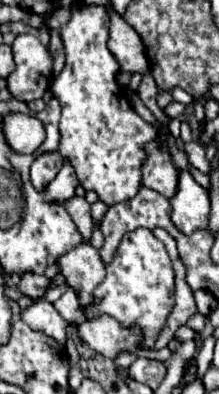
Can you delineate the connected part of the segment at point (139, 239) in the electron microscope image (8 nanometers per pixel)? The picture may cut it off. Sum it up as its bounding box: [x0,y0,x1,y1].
[88,229,174,349]

